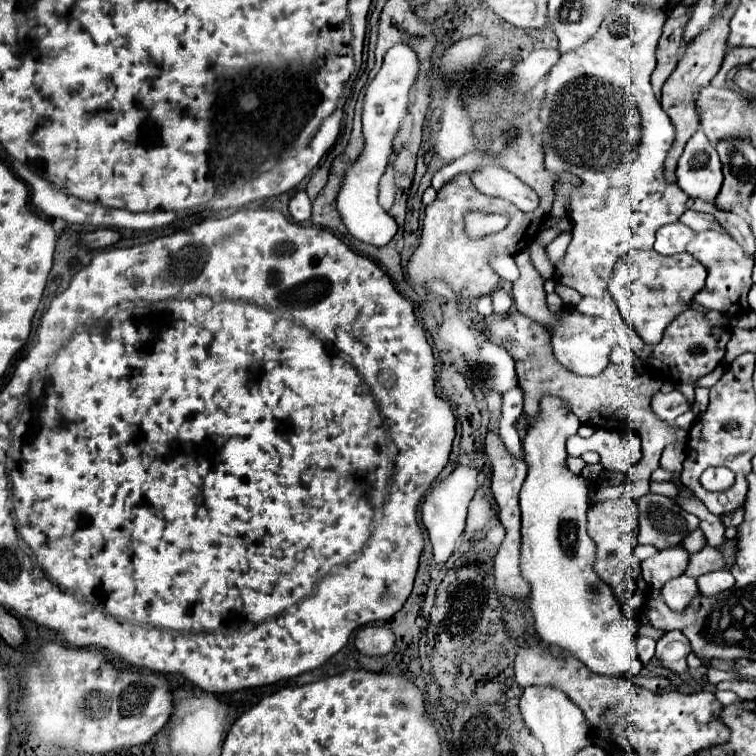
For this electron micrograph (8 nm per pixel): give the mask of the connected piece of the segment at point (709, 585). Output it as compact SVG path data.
M728 569L724 571L712 571L708 575L698 577L698 589L702 595L716 595L720 591L726 591L734 585L734 577Z

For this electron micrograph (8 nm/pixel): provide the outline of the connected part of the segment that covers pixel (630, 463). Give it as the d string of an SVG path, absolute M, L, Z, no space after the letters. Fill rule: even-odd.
M596 429L596 433L588 439L572 435L566 443L566 451L570 457L580 457L586 451L596 451L602 459L602 467L608 467L610 471L622 471L626 475L642 459L638 435L608 429Z

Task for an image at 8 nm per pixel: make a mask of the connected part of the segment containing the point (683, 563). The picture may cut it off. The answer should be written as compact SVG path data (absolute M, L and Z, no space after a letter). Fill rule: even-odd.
M666 547L642 561L642 575L650 587L662 587L666 581L682 575L688 567L688 551L684 547Z

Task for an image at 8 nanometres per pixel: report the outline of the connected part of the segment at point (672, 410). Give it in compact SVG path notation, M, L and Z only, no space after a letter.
M674 389L670 393L656 393L652 397L652 411L666 423L674 423L674 419L686 411L690 411L690 403L686 397Z

